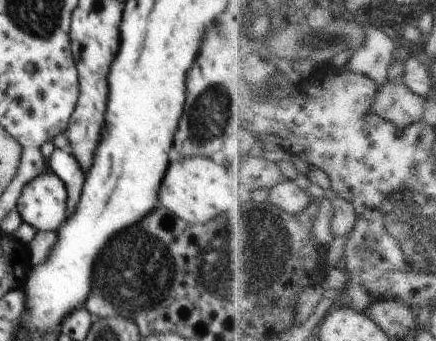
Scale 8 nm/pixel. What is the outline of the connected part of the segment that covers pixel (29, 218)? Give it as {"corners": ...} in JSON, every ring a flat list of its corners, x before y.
{"corners":[[50,170,40,173,22,189,17,211,21,220,37,231,56,231,66,220,68,192]]}

